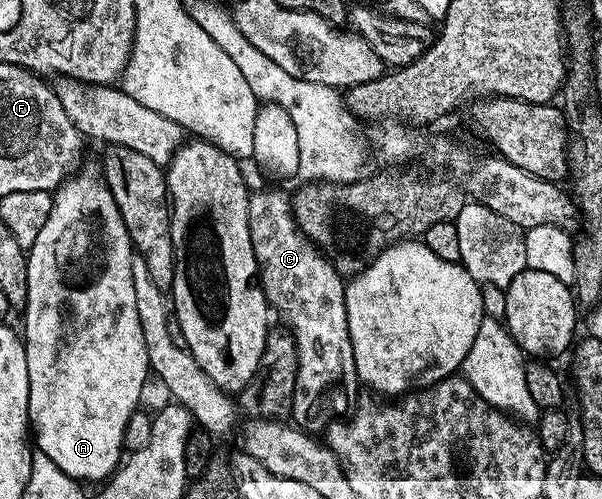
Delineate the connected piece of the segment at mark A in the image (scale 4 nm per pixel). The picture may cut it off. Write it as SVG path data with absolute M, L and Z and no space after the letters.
M94 169L88 170L87 173L80 173L67 177L58 186L53 194L51 213L44 227L40 227L40 235L36 235L36 243L32 243L26 259L28 295L24 310L24 316L26 316L24 344L28 359L28 411L30 412L32 441L37 452L48 455L48 459L52 459L52 463L56 463L56 467L60 467L60 471L64 471L64 475L68 475L73 481L102 483L114 476L115 470L123 460L126 428L129 427L130 416L139 408L138 400L142 397L146 376L149 378L152 370L148 363L148 351L144 347L144 331L140 331L140 315L136 315L136 291L132 279L132 259L136 254L131 246L130 236L124 227L112 191L106 186L99 170L98 173Z

